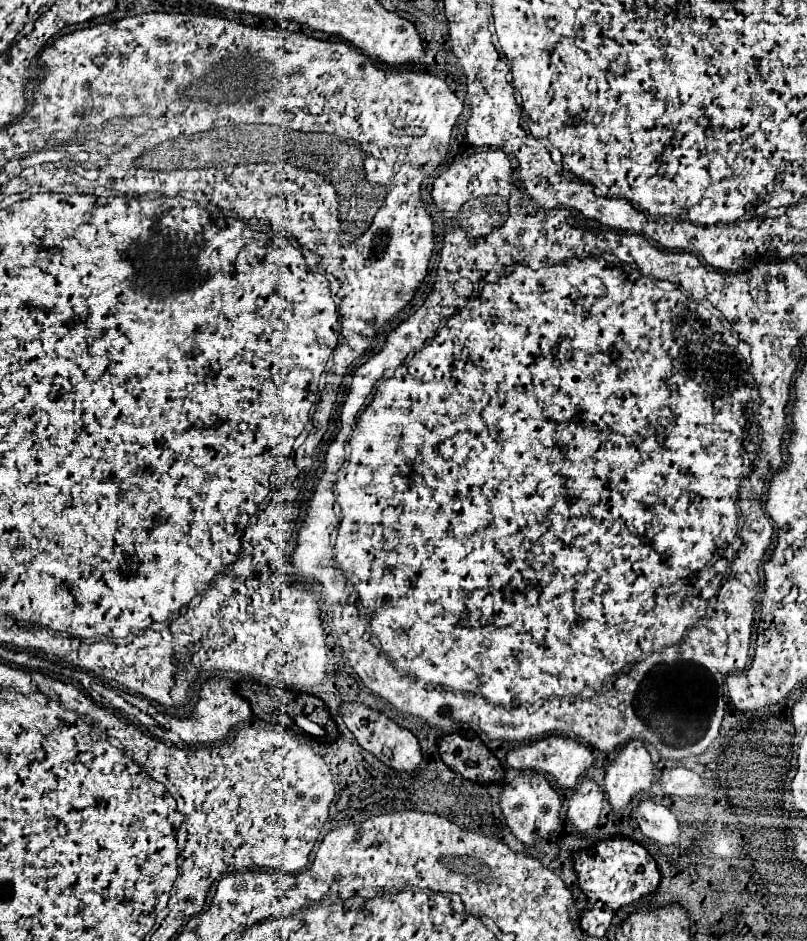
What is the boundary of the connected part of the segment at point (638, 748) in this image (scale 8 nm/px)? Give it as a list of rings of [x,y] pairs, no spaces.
[[[634,739],[628,741],[616,759],[606,767],[604,791],[614,811],[626,809],[632,803],[632,797],[650,789],[654,783],[654,767],[650,753],[644,743]]]

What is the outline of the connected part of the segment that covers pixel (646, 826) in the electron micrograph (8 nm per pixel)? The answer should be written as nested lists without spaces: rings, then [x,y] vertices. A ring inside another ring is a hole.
[[[642,799],[636,809],[636,821],[640,831],[654,839],[652,833],[656,833],[656,841],[664,845],[672,845],[680,837],[680,825],[670,809],[666,809],[662,803],[656,803],[652,799]]]

